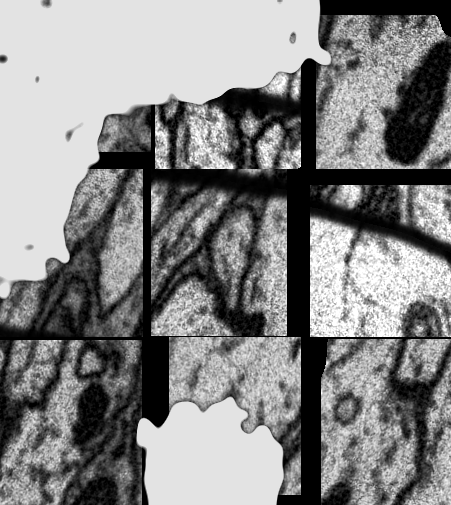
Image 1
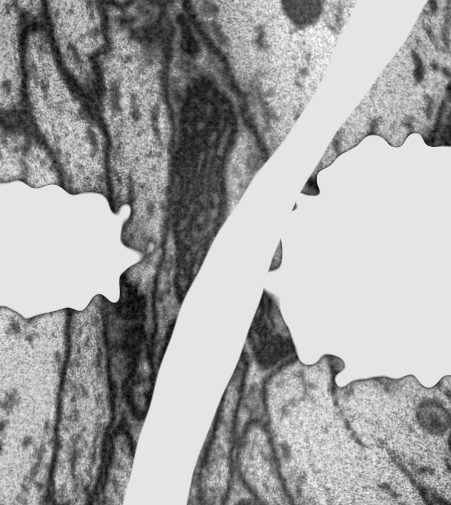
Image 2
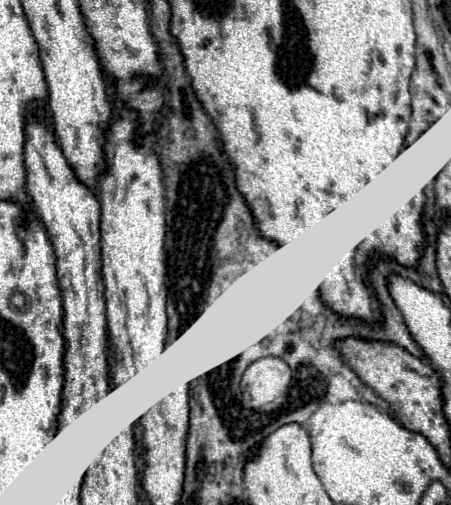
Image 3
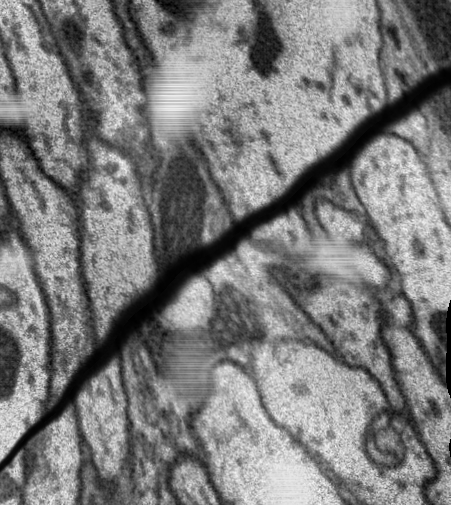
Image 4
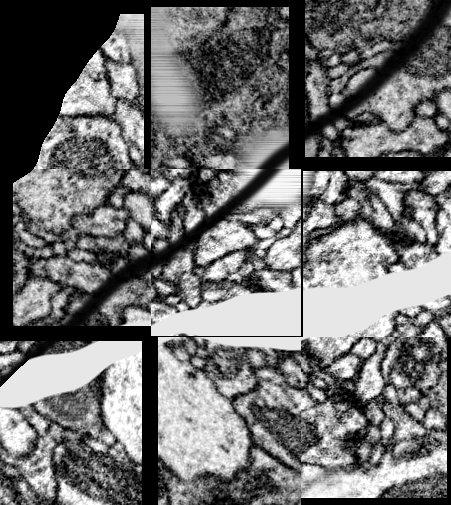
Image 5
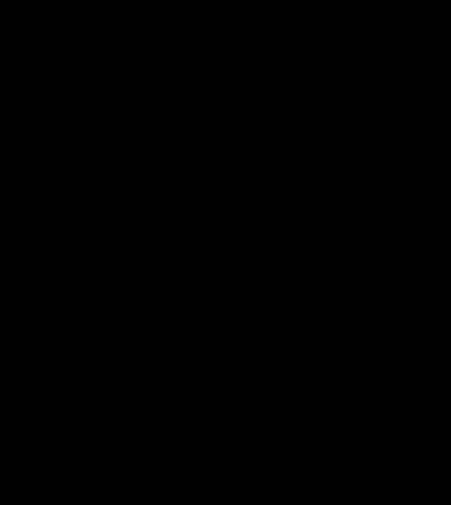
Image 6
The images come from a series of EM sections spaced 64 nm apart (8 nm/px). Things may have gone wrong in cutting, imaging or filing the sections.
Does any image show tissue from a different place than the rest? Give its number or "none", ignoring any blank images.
5

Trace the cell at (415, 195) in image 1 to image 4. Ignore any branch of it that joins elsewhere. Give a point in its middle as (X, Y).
(353, 320)

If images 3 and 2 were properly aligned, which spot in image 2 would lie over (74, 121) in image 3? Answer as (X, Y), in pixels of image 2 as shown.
(78, 56)

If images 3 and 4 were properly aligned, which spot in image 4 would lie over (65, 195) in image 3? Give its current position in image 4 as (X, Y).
(35, 183)

